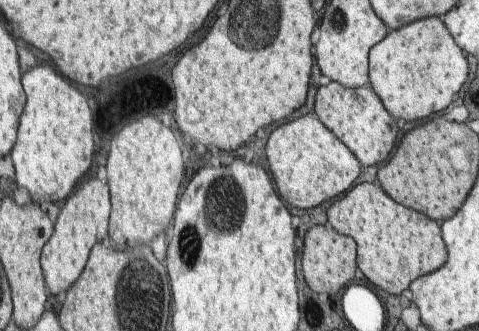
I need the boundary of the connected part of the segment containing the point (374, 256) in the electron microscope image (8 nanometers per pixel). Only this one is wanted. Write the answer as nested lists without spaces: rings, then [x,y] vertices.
[[[376,182],[353,186],[327,210],[327,220],[339,234],[356,239],[360,247],[357,266],[369,282],[389,294],[401,295],[417,278],[440,269],[448,261],[437,221],[398,203]]]

